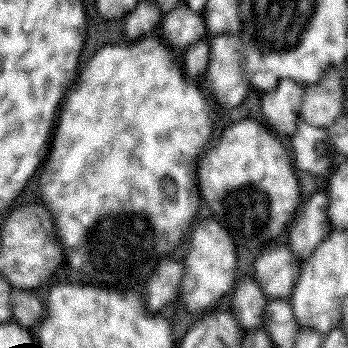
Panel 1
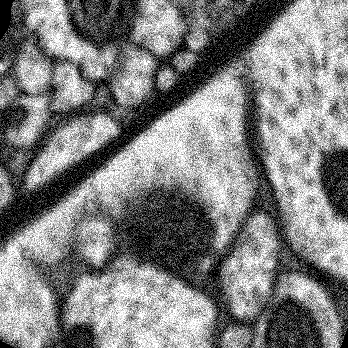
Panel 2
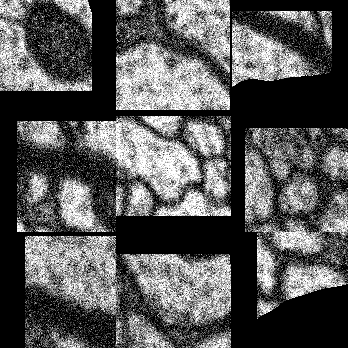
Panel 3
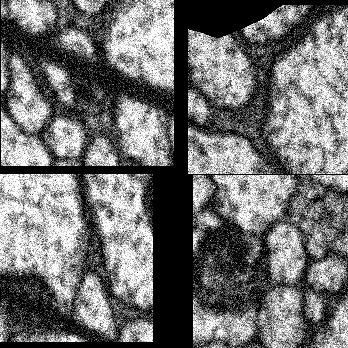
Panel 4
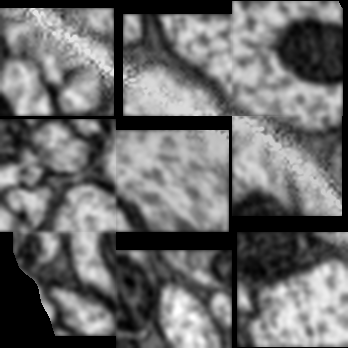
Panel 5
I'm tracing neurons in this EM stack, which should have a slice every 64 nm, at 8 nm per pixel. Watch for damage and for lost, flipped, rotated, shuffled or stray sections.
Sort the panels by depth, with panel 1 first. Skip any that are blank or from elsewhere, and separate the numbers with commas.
1, 2, 5, 4, 3

